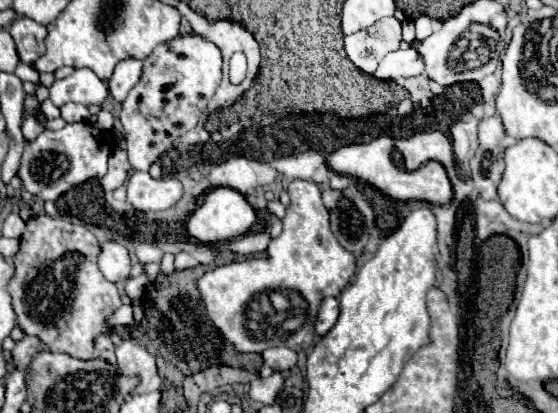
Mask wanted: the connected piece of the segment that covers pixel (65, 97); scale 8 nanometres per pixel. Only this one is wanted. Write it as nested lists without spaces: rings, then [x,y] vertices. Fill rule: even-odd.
[[[88,68],[74,70],[74,74],[70,74],[68,78],[56,80],[50,86],[50,100],[56,106],[62,106],[70,100],[90,106],[90,104],[102,104],[106,98],[108,98],[108,86],[100,78],[96,78],[96,74],[92,74],[92,70]]]

